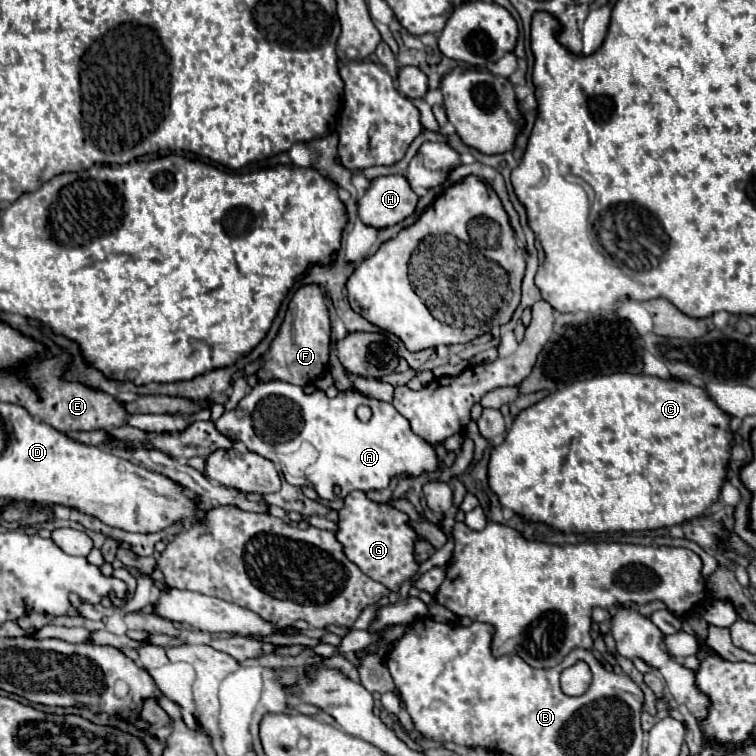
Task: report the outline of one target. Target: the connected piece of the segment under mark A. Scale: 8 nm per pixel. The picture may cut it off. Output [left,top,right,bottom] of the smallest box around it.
[216,380,440,500]

